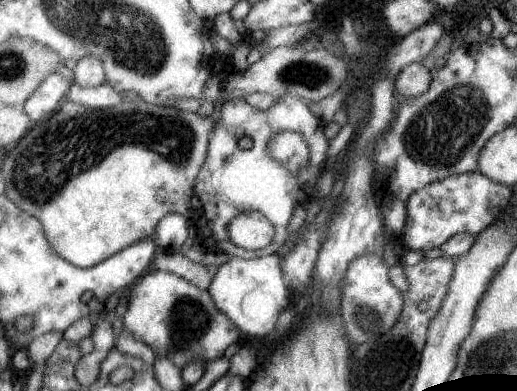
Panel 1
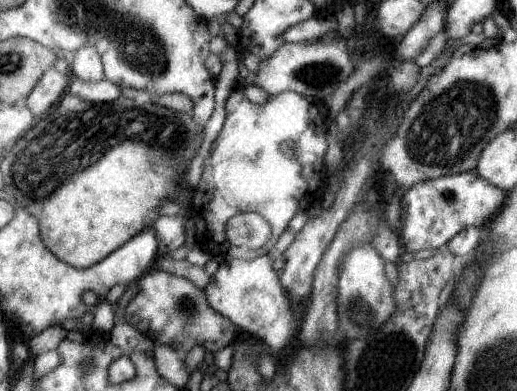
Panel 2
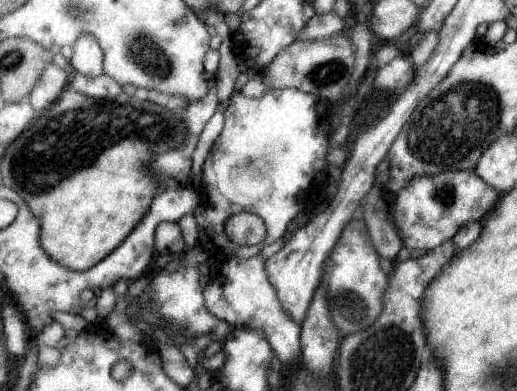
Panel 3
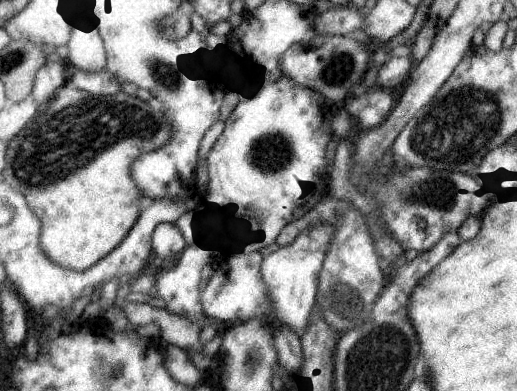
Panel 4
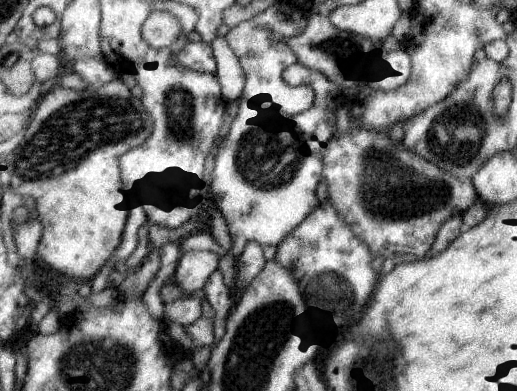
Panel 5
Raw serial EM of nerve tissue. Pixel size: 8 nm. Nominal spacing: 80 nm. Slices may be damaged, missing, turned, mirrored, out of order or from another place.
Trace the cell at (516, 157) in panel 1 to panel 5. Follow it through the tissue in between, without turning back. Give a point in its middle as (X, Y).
(502, 179)

